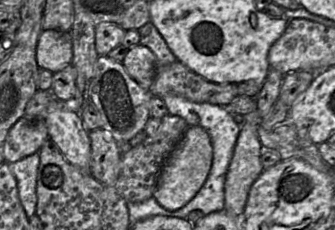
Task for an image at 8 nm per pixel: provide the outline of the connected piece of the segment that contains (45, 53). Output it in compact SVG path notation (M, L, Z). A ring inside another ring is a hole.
M42 30L36 47L36 62L40 69L55 73L71 65L73 45L70 31Z

